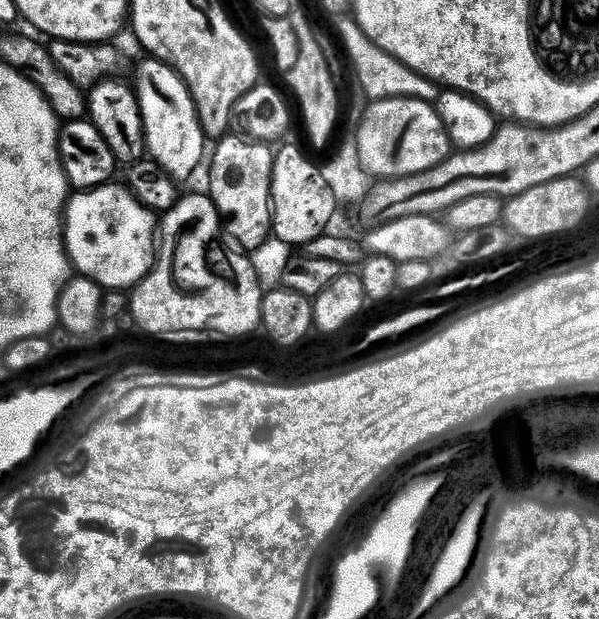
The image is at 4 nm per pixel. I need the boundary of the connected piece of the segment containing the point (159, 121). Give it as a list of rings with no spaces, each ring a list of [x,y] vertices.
[[[147,57],[145,61],[138,66],[136,93],[149,157],[171,178],[190,178],[197,172],[202,157],[204,162],[208,154],[208,139],[202,130],[202,122],[198,119],[198,105],[194,103],[194,97],[190,95],[186,81],[167,62],[159,62],[151,57]]]

